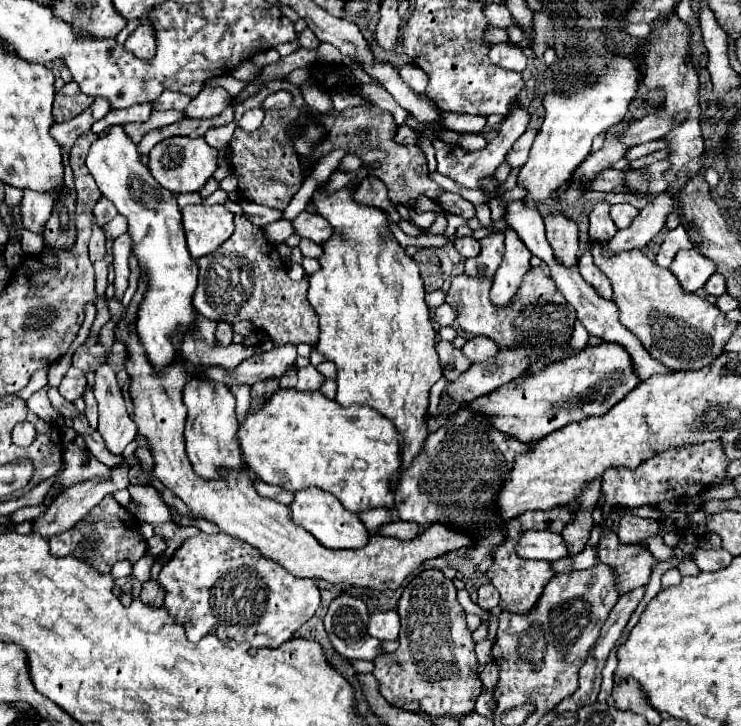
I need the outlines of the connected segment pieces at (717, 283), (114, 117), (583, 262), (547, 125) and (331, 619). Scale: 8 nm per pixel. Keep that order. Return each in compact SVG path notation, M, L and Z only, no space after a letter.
M713 273L713 277L709 277L709 281L705 283L703 291L705 291L707 295L713 295L713 297L723 295L723 293L725 293L725 279L723 279L723 275Z
M139 103L139 105L131 105L127 109L113 109L109 111L103 119L95 122L91 129L95 133L101 133L107 125L115 125L115 123L145 123L151 115L151 103Z
M585 251L581 257L579 257L579 273L583 275L583 279L593 285L599 295L611 299L611 283L607 281L607 275L601 273L601 269L593 263L593 257L591 257L591 251Z
M617 57L601 73L599 83L591 89L583 89L579 93L547 93L543 97L545 119L533 141L529 159L517 175L517 185L525 189L523 201L527 207L537 207L539 203L547 201L557 193L559 187L563 187L571 179L573 171L589 155L591 141L625 117L627 105L633 99L639 81L641 75L633 67L633 63L625 61L623 57Z
M341 593L331 601L325 615L325 631L333 647L347 659L375 661L385 655L381 641L367 633L369 611L365 603L349 593Z

